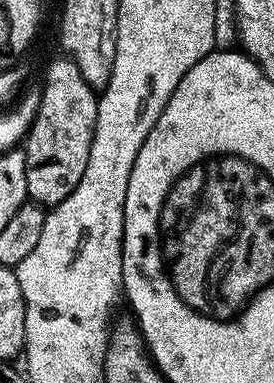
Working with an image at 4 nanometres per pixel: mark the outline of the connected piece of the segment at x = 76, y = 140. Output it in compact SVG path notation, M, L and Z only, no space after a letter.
M66 56L55 58L48 64L41 87L40 110L25 137L25 184L30 201L50 208L61 204L85 176L95 124L99 120L99 99L85 76L81 76L77 64Z

